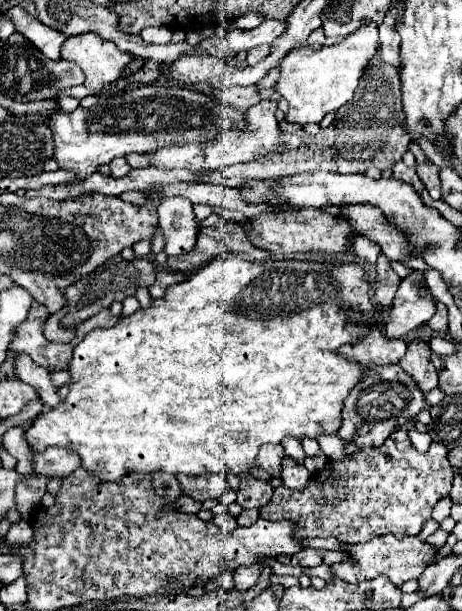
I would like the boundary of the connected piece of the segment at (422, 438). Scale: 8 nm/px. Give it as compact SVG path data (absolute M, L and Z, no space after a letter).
M412 428L412 430L408 432L408 436L410 436L410 440L414 442L414 446L416 446L420 452L428 450L428 446L432 444L432 438L430 438L430 434L426 434L426 432L418 432L416 428Z

